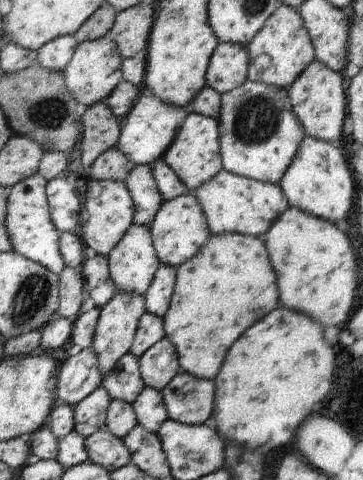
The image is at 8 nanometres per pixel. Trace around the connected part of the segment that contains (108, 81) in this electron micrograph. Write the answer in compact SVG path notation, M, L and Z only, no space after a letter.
M109 36L79 43L68 68L64 71L67 86L74 98L87 107L108 98L123 81L123 59L118 43Z

